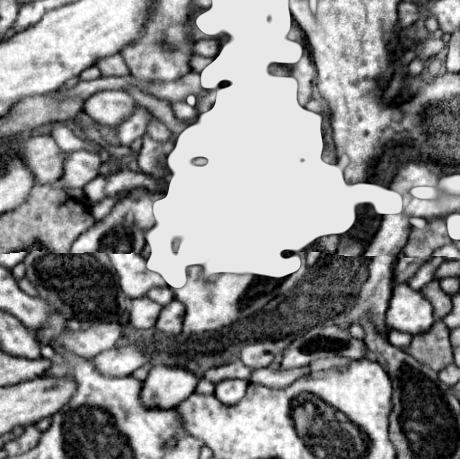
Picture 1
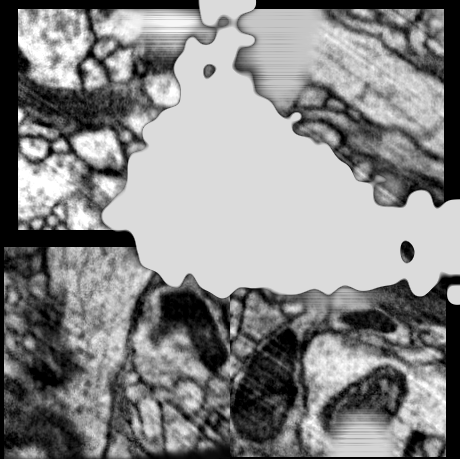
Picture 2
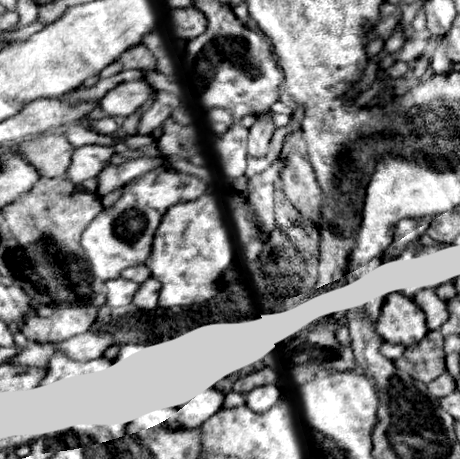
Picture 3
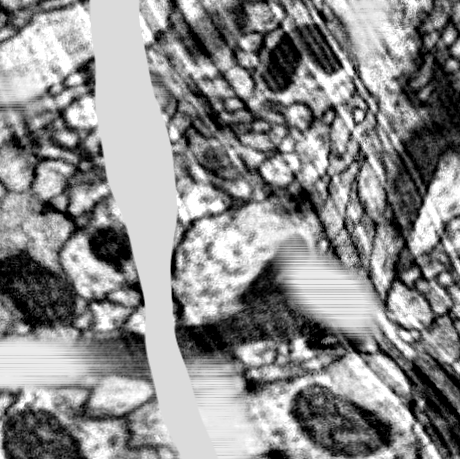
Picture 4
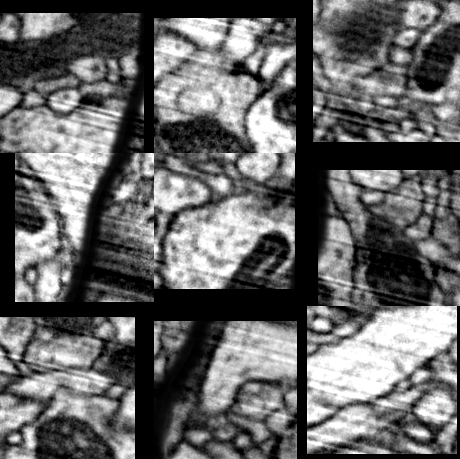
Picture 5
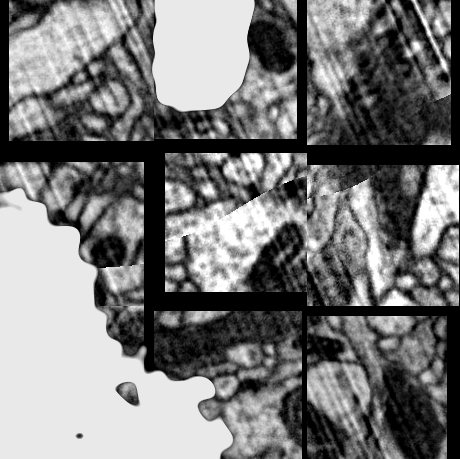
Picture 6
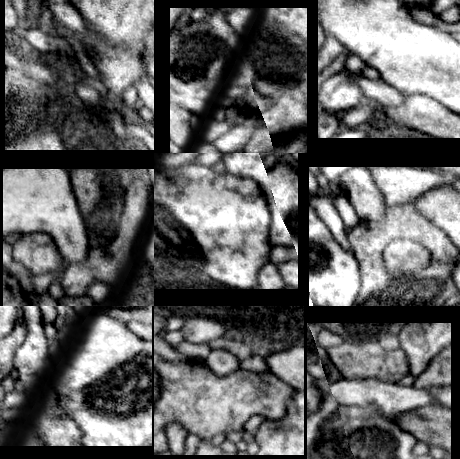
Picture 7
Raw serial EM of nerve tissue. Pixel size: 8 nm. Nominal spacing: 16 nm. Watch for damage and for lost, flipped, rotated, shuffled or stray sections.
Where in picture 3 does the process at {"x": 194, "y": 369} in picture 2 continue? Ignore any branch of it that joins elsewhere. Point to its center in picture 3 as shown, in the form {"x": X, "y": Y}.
{"x": 231, "y": 68}

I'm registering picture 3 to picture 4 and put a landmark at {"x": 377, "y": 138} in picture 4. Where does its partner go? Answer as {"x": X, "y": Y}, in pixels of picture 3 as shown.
{"x": 302, "y": 139}

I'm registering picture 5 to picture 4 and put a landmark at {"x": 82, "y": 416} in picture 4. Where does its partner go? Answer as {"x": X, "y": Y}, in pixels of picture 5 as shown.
{"x": 115, "y": 426}

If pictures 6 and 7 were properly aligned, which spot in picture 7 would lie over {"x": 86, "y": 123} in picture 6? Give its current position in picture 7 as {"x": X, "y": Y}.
{"x": 362, "y": 119}

